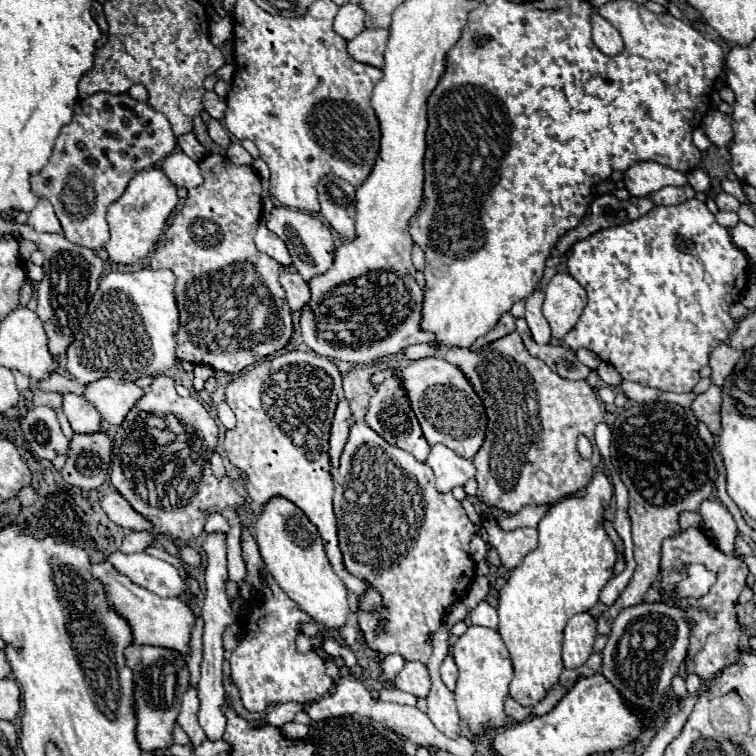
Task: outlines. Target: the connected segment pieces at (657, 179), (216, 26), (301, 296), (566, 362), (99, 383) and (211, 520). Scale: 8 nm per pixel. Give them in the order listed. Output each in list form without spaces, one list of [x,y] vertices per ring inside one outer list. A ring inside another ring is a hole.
[[[636,162],[624,172],[624,184],[632,196],[648,196],[664,186],[684,186],[686,176],[656,162]]]
[[[224,16],[220,22],[210,24],[210,42],[214,46],[222,46],[232,36],[232,18]]]
[[[282,272],[280,284],[286,292],[286,300],[288,300],[288,306],[292,308],[292,312],[298,312],[300,308],[304,308],[304,304],[308,304],[310,288],[298,272]]]
[[[524,318],[516,320],[516,332],[522,336],[522,342],[528,348],[528,352],[532,356],[544,360],[550,366],[550,370],[554,370],[558,376],[562,376],[566,380],[582,380],[582,378],[590,376],[590,368],[584,366],[578,360],[576,352],[570,350],[568,346],[564,346],[564,344],[558,344],[558,346],[536,344],[530,336],[530,330],[528,330],[528,324]]]
[[[96,380],[86,384],[84,398],[102,414],[102,418],[110,426],[120,426],[126,418],[132,404],[144,394],[142,388],[138,388],[130,380]]]
[[[216,512],[216,514],[210,514],[206,516],[206,524],[204,524],[204,530],[210,534],[210,532],[228,532],[230,526],[228,522]]]

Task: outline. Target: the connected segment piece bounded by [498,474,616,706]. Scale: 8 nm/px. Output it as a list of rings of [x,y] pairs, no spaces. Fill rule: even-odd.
[[[594,474],[592,480],[586,486],[584,496],[566,496],[552,504],[550,512],[540,520],[538,534],[540,542],[538,548],[532,550],[524,562],[510,572],[508,582],[500,590],[500,604],[498,604],[498,616],[500,616],[500,628],[498,634],[502,636],[510,660],[514,666],[514,678],[510,682],[510,696],[522,704],[522,706],[536,706],[542,702],[550,688],[558,684],[560,674],[564,670],[560,650],[562,650],[562,630],[566,622],[580,612],[588,612],[598,600],[600,590],[606,586],[606,582],[614,576],[614,564],[616,564],[616,548],[606,536],[602,522],[604,522],[604,508],[612,500],[614,488],[606,474]]]

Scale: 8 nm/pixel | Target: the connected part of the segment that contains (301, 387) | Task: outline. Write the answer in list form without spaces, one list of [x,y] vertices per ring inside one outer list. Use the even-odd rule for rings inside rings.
[[[290,350],[282,356],[276,356],[272,360],[260,362],[254,368],[242,372],[226,386],[226,404],[236,414],[236,428],[226,432],[224,438],[224,450],[228,454],[228,460],[238,466],[238,470],[246,476],[246,490],[250,498],[256,504],[266,504],[272,496],[284,496],[292,500],[298,508],[304,510],[304,514],[312,520],[312,524],[318,526],[318,532],[324,540],[324,548],[328,554],[328,560],[334,568],[334,572],[340,576],[340,580],[346,584],[350,594],[360,598],[360,606],[364,610],[376,612],[380,610],[380,594],[374,590],[368,590],[368,584],[354,578],[352,574],[344,572],[340,548],[338,548],[338,536],[336,536],[336,520],[332,512],[332,496],[334,496],[334,482],[328,472],[328,436],[330,436],[330,424],[336,410],[338,394],[342,392],[342,372],[338,366],[314,352],[300,352]]]

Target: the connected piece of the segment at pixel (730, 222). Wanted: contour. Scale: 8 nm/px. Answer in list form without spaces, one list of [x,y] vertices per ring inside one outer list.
[[[720,210],[716,214],[716,222],[722,224],[722,226],[726,226],[726,228],[734,228],[738,224],[738,214],[736,212],[722,212]]]

